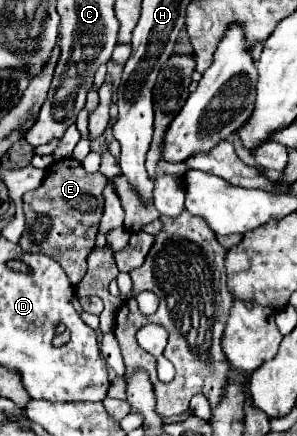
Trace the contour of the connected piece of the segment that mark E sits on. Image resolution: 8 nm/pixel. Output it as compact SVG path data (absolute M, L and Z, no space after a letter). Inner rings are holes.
M66 158L54 162L46 170L46 178L42 180L40 188L22 196L26 230L20 236L18 246L22 248L22 252L46 254L54 258L62 266L62 270L66 270L66 276L70 278L70 284L74 288L86 274L86 258L96 242L98 224L104 210L102 190L106 182L106 176L102 176L100 172L88 174L78 160Z

